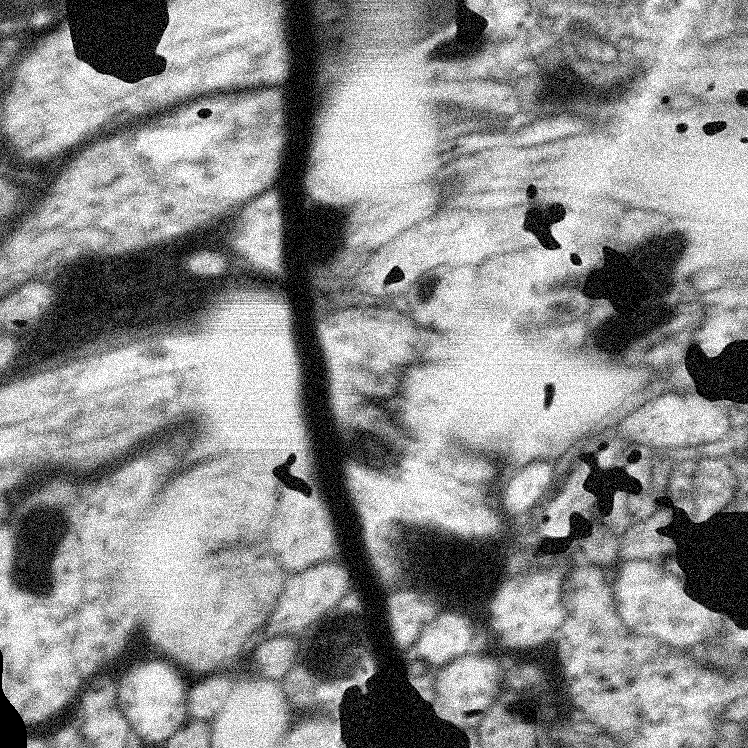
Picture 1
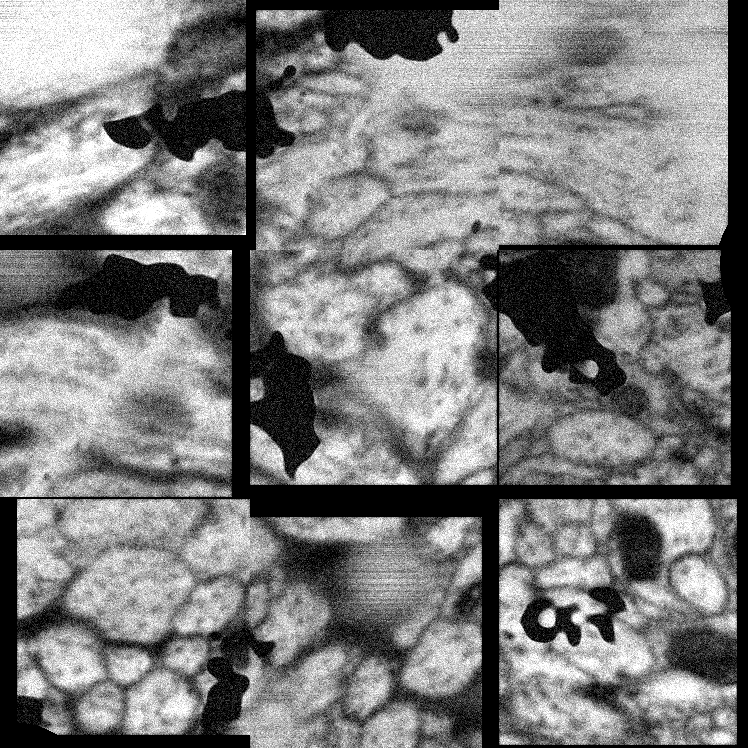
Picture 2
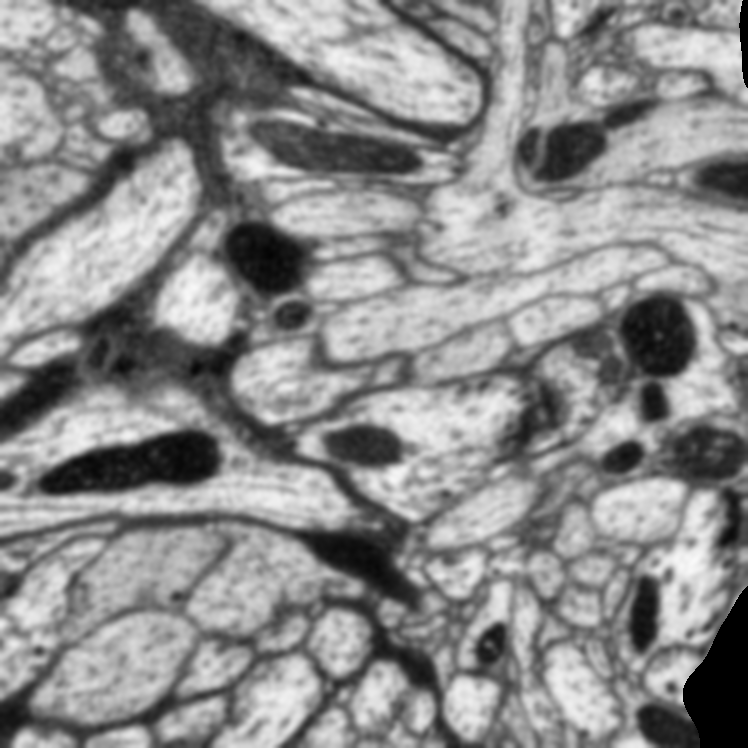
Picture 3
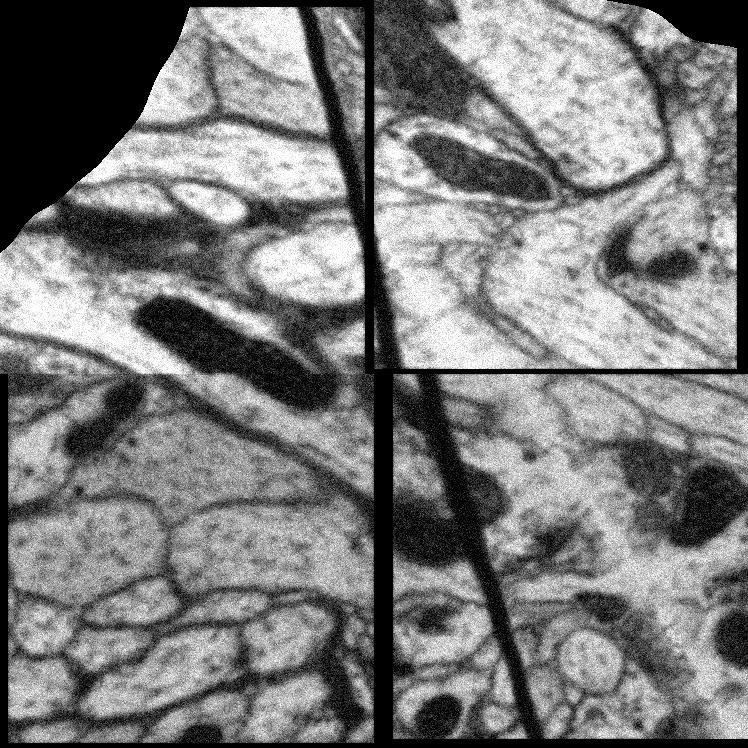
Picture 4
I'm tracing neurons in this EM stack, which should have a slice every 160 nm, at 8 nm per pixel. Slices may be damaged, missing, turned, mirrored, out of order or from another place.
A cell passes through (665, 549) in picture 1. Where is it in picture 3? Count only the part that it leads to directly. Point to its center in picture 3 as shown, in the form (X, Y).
(553, 628)

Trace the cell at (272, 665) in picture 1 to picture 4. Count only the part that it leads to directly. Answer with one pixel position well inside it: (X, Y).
(97, 651)

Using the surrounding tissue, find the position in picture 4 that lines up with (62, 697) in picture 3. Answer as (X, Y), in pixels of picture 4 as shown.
(43, 541)

